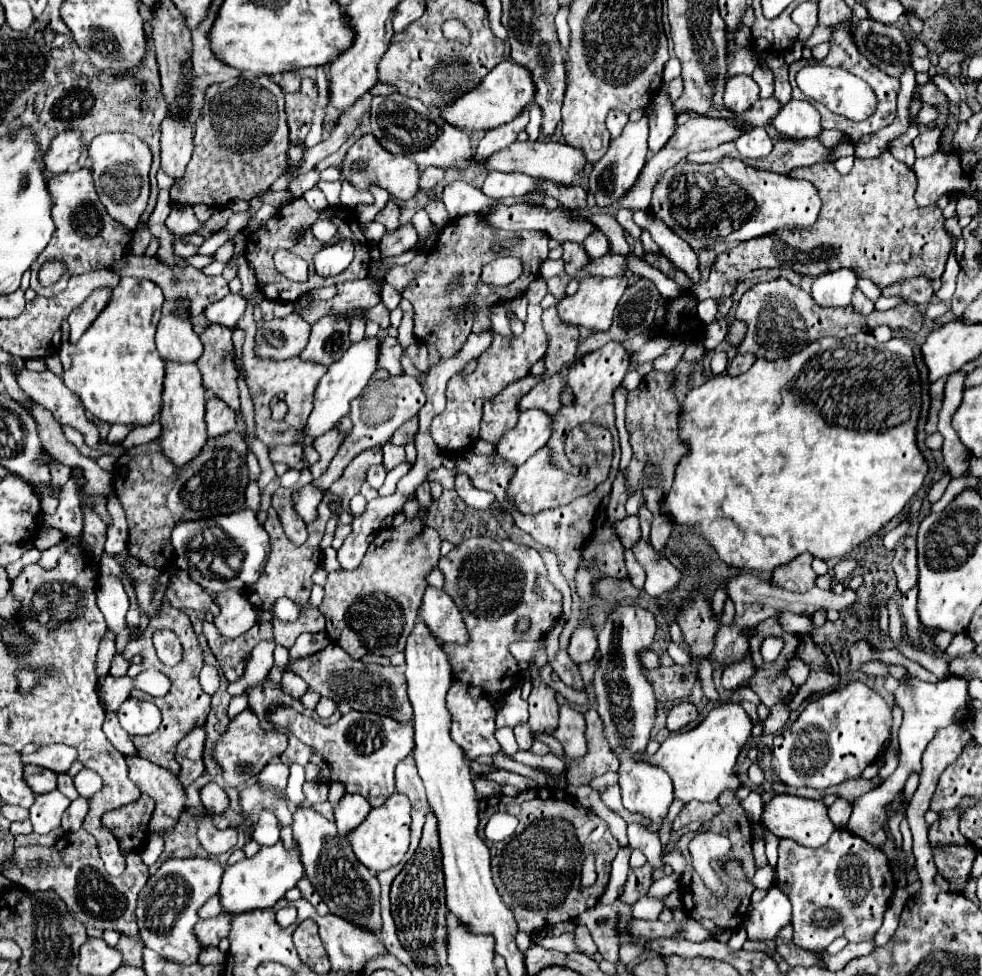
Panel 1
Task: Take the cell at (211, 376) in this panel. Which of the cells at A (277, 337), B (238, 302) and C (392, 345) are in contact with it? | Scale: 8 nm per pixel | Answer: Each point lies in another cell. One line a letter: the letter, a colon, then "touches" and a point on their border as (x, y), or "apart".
A: apart
B: touches (222, 324)
C: apart

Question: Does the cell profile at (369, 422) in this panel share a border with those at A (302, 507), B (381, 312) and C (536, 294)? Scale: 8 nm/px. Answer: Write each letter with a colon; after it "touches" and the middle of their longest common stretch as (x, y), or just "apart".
A: touches (318, 489)
B: apart
C: apart

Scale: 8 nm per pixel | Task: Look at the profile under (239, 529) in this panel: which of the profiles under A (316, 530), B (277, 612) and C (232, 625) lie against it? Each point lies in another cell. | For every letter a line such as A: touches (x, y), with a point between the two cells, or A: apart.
A: touches (267, 556)
B: apart
C: touches (230, 588)

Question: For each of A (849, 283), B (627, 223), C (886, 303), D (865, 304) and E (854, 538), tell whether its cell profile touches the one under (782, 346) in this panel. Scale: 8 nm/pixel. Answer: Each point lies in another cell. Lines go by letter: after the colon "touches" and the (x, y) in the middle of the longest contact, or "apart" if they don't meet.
A: touches (827, 307)
B: apart
C: touches (890, 308)
D: touches (861, 312)
E: touches (813, 340)

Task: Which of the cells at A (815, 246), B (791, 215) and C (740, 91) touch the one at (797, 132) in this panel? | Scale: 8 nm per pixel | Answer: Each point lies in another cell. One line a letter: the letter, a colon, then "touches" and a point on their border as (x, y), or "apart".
A: apart
B: apart
C: apart

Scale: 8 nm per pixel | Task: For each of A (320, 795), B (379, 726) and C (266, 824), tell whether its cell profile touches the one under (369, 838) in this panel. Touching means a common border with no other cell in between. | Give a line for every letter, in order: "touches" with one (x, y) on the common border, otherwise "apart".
A: apart
B: touches (384, 801)
C: apart

